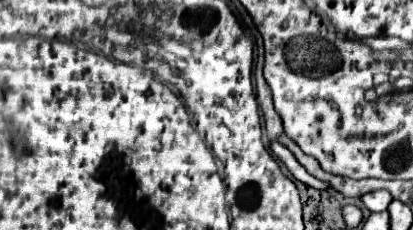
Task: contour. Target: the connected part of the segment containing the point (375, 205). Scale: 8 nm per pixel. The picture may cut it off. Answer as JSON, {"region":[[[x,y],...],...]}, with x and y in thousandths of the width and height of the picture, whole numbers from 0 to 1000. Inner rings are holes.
{"region":[[[910,826],[910,835],[881,843],[877,878],[886,887],[886,904],[896,922],[930,922],[930,913],[939,913],[939,896],[949,878],[949,843],[939,826]]]}

